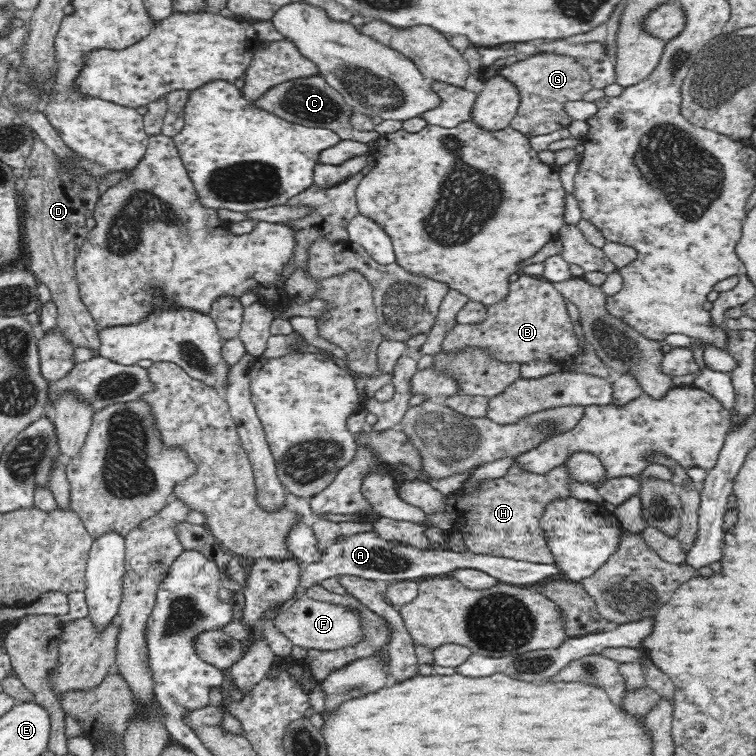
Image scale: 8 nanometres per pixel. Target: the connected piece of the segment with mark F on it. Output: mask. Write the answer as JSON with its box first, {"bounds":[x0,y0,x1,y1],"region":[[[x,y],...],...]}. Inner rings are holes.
{"bounds":[273,596,363,650],"region":[[[306,596],[294,602],[273,620],[273,627],[300,648],[334,650],[356,644],[363,639],[357,612]]]}

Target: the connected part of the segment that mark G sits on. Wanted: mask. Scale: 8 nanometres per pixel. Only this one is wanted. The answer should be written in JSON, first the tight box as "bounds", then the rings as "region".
{"bounds":[500,52,593,139],"region":[[[552,52],[532,54],[526,60],[504,66],[500,74],[520,89],[520,106],[509,126],[529,139],[567,128],[572,118],[566,114],[563,104],[581,99],[582,95],[593,87],[591,77],[580,60],[572,55],[556,55]]]}

